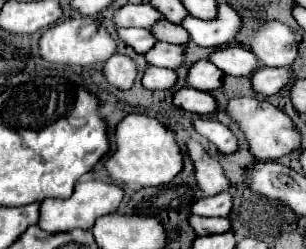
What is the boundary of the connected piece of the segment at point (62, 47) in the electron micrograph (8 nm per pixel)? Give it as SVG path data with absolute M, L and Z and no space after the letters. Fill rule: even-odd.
M73 17L67 21L57 23L55 27L47 29L39 41L39 53L49 63L61 63L61 65L93 65L97 61L105 63L117 49L115 37L109 35L109 31L91 17Z

